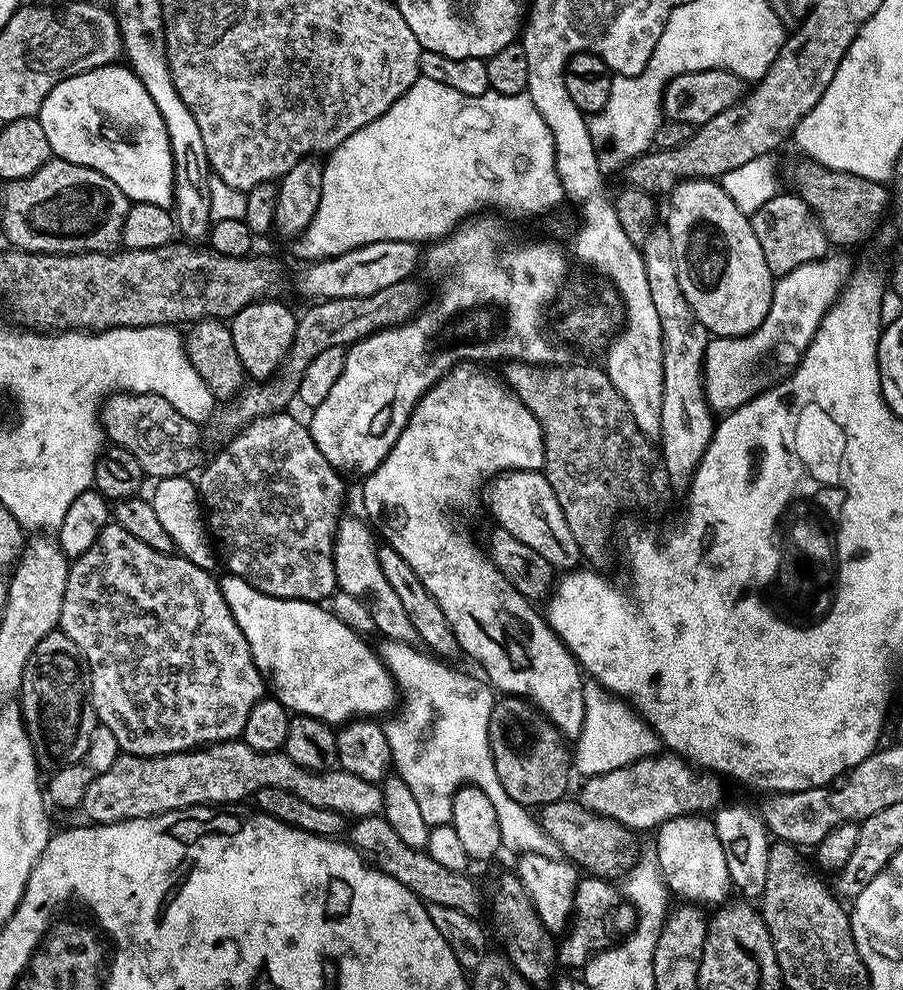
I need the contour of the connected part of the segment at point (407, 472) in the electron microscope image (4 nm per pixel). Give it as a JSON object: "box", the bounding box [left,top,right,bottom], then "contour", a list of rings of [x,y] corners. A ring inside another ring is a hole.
{"box":[363,362,586,738],"contour":[[[472,362],[456,365],[456,367],[451,368],[451,370],[417,402],[414,410],[410,414],[410,418],[406,422],[406,426],[402,430],[402,434],[398,434],[398,442],[394,442],[390,454],[386,454],[386,458],[373,472],[369,472],[363,477],[365,512],[363,512],[363,515],[367,517],[371,527],[375,529],[379,535],[380,532],[384,535],[384,544],[394,549],[398,554],[402,554],[402,558],[406,558],[406,562],[410,562],[414,574],[418,574],[418,582],[422,582],[422,586],[426,586],[426,590],[430,590],[430,598],[434,598],[434,602],[438,602],[438,606],[442,606],[442,614],[446,614],[446,622],[450,622],[450,630],[454,630],[463,655],[465,657],[467,655],[472,656],[473,662],[481,668],[479,671],[486,677],[487,683],[491,685],[497,693],[518,696],[527,700],[529,704],[539,708],[540,711],[547,716],[548,721],[559,730],[561,737],[575,738],[580,735],[580,731],[584,725],[584,686],[586,680],[582,675],[580,663],[572,656],[572,651],[556,637],[556,632],[548,625],[547,619],[545,619],[541,613],[540,616],[536,613],[537,605],[529,600],[527,596],[523,596],[521,592],[500,573],[500,569],[497,568],[495,562],[490,559],[489,553],[485,551],[485,549],[483,552],[483,550],[452,521],[452,511],[464,512],[467,508],[475,506],[476,495],[478,495],[479,492],[481,495],[482,489],[485,487],[486,481],[489,478],[495,478],[502,472],[517,472],[518,470],[538,472],[541,471],[544,466],[544,439],[542,438],[540,424],[534,418],[534,414],[530,414],[528,407],[517,398],[516,393],[508,387],[503,379],[497,378],[497,380],[495,380],[494,377],[487,376],[480,368],[483,367],[477,366]]]}

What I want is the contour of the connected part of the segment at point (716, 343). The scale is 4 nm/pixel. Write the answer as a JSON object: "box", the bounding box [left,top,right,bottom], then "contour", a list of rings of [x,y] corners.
{"box":[704,254,854,414],"contour":[[[835,254],[798,266],[798,270],[790,270],[773,283],[770,310],[762,326],[758,326],[753,332],[747,332],[744,336],[718,336],[709,339],[708,349],[704,355],[704,396],[713,413],[727,414],[738,410],[743,404],[750,402],[755,396],[761,396],[773,384],[780,383],[792,374],[806,354],[822,318],[830,310],[844,285],[848,283],[853,271],[854,265],[846,257]]]}

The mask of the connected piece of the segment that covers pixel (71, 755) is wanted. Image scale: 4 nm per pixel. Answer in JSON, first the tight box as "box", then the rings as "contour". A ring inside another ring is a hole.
{"box":[18,630,98,774],"contour":[[[57,630],[42,638],[26,662],[24,679],[18,693],[18,707],[32,749],[36,751],[36,762],[41,769],[52,774],[62,767],[76,765],[83,759],[98,725],[90,695],[90,680],[79,656],[78,646],[74,646],[74,642],[66,638],[64,632]]]}

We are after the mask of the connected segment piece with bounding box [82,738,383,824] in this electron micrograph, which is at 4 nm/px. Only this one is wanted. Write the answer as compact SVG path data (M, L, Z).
M243 739L223 740L221 744L210 744L203 748L193 748L190 752L179 752L169 756L129 756L120 754L117 760L105 773L95 777L85 792L82 812L89 821L98 824L113 824L119 820L133 820L157 816L170 810L193 808L199 804L213 806L232 806L235 800L255 797L258 790L277 788L286 790L302 802L310 802L310 806L318 806L322 810L341 812L345 818L379 816L383 813L383 794L371 780L358 778L358 774L350 774L337 766L326 772L311 772L290 759L285 752L259 752Z

